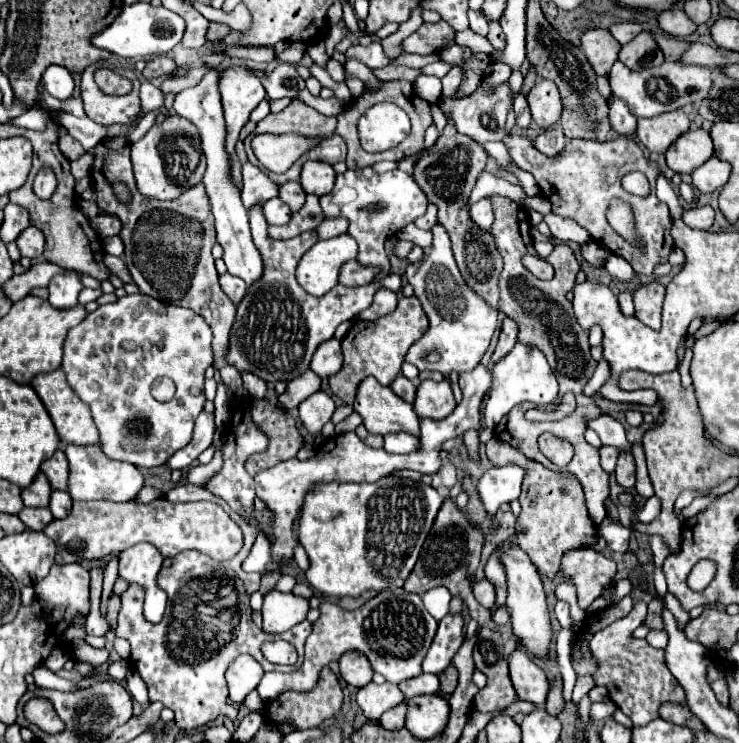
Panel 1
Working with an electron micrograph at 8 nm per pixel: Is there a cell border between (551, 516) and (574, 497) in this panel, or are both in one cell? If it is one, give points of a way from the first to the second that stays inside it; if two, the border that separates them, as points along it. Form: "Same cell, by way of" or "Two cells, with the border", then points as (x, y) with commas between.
Same cell, by way of (561, 505)

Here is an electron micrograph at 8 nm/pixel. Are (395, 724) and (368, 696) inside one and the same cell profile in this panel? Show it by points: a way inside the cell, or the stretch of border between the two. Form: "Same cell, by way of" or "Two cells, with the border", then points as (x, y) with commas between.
Two cells, with the border (377, 723), (384, 712), (405, 702)

